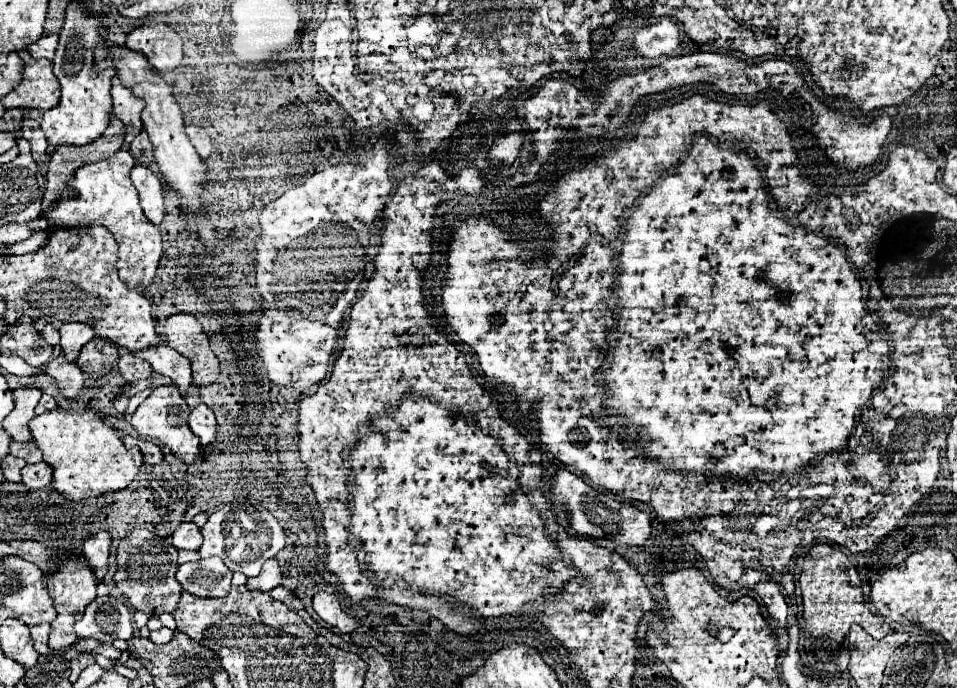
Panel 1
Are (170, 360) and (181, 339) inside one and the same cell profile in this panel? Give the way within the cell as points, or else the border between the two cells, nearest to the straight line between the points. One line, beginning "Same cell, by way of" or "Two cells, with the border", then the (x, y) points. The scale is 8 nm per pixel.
Two cells, with the border (164, 341), (167, 343), (167, 346), (170, 346), (173, 350), (189, 359), (192, 370), (192, 384)

